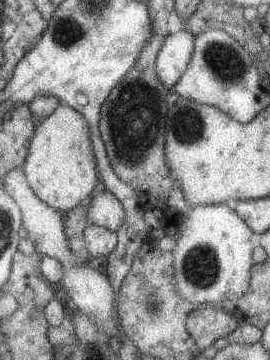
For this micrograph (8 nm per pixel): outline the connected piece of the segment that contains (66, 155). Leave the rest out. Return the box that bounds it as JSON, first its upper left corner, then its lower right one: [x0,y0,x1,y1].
[20,105,100,214]

